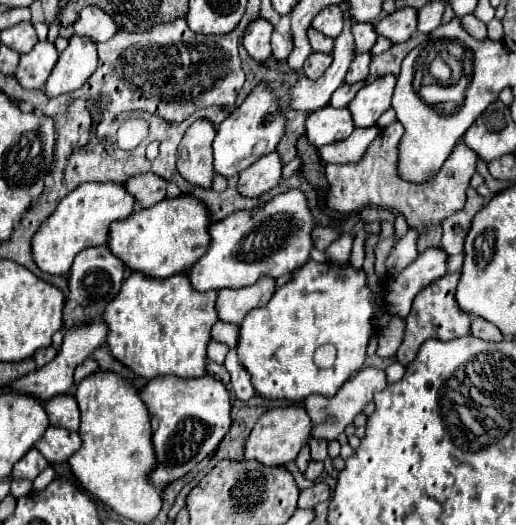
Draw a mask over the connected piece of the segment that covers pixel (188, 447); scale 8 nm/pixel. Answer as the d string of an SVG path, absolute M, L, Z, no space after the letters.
M211 374L187 380L175 376L151 378L139 396L149 410L153 428L153 450L157 460L149 482L155 484L157 490L191 472L201 460L215 452L223 436L229 432L231 396L223 382Z

